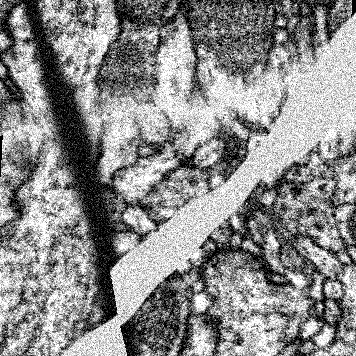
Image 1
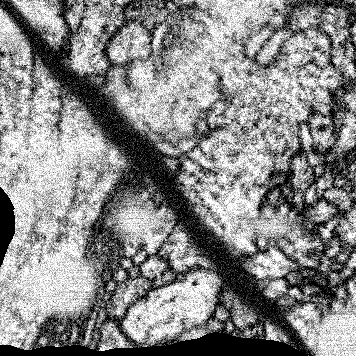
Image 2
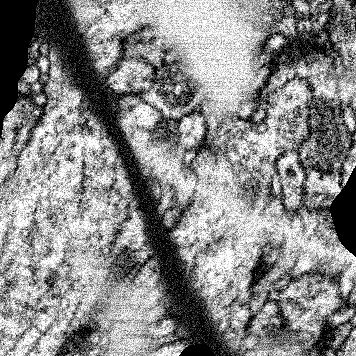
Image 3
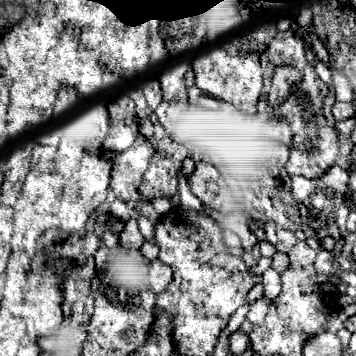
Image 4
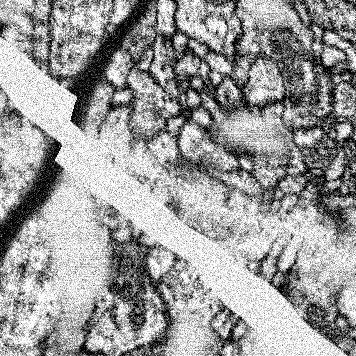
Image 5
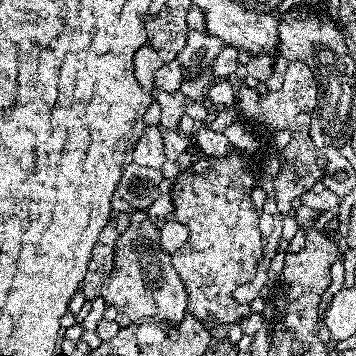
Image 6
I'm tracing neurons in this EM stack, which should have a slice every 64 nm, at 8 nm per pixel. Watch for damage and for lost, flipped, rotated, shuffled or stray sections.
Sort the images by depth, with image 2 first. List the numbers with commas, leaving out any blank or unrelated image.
2, 3, 6, 5, 4, 1

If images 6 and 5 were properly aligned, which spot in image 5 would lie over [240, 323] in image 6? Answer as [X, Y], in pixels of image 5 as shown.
[224, 351]

